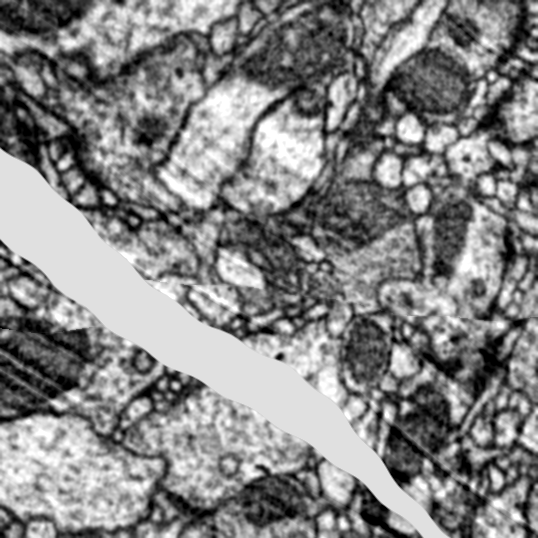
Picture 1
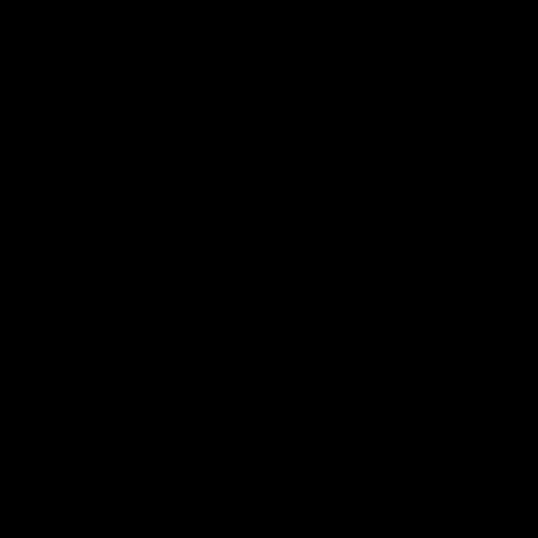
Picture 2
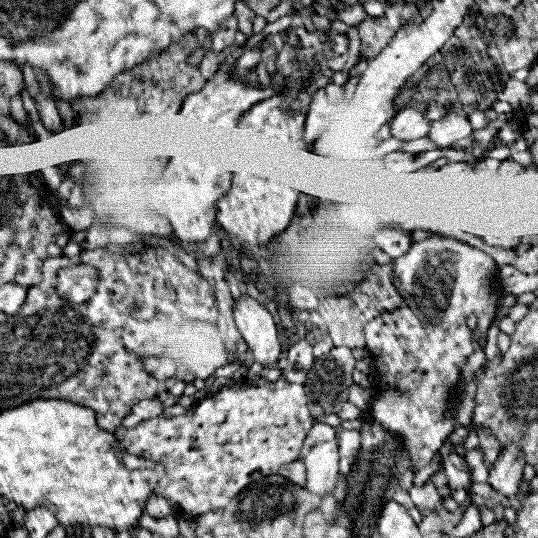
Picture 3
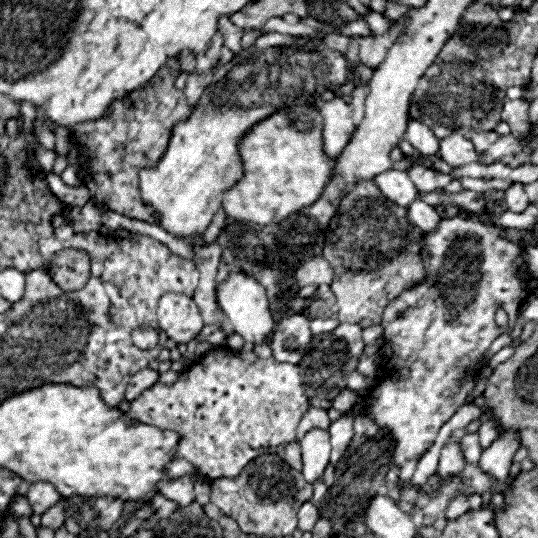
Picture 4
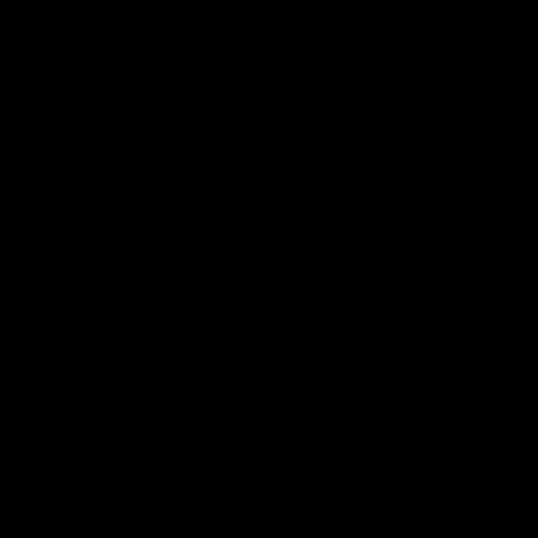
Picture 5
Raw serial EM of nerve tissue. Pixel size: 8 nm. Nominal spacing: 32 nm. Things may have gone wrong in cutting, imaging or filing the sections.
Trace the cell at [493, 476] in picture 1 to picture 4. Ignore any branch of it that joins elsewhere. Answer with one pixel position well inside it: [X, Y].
[458, 506]

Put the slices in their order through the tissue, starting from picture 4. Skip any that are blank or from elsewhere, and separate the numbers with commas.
4, 3, 1

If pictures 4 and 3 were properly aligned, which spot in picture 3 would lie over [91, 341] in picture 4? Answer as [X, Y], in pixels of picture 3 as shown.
[91, 358]

